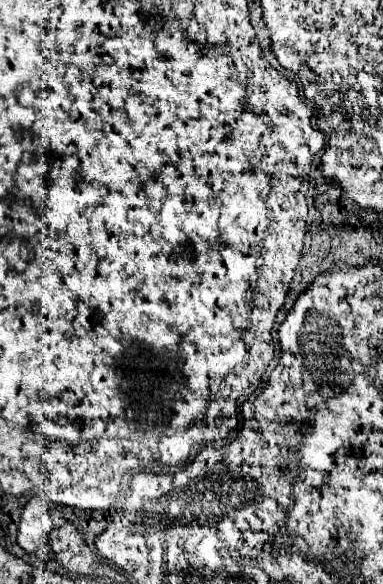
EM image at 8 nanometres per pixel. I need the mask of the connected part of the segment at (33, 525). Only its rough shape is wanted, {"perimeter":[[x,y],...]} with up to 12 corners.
{"perimeter":[[34,496],[22,510],[18,546],[36,552],[48,542],[48,498]]}

